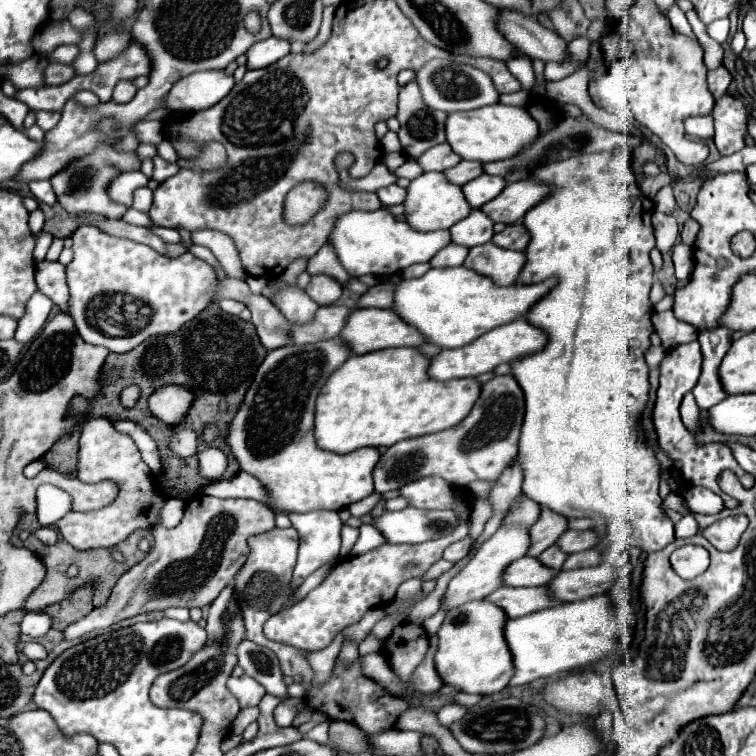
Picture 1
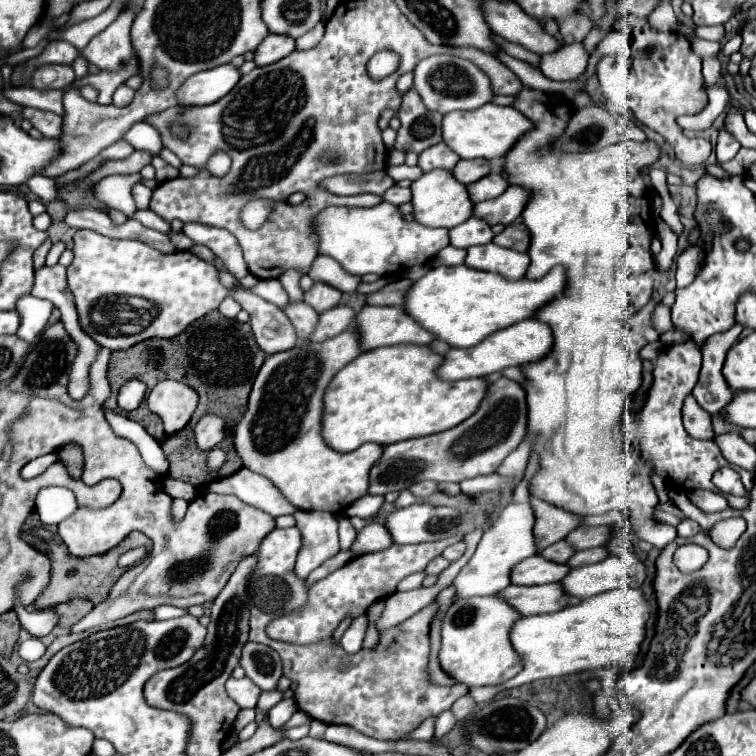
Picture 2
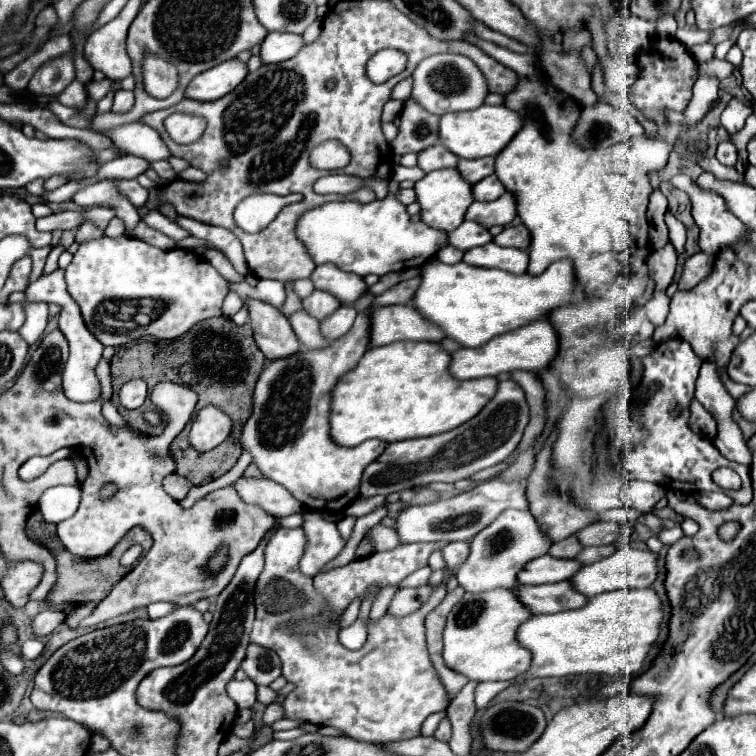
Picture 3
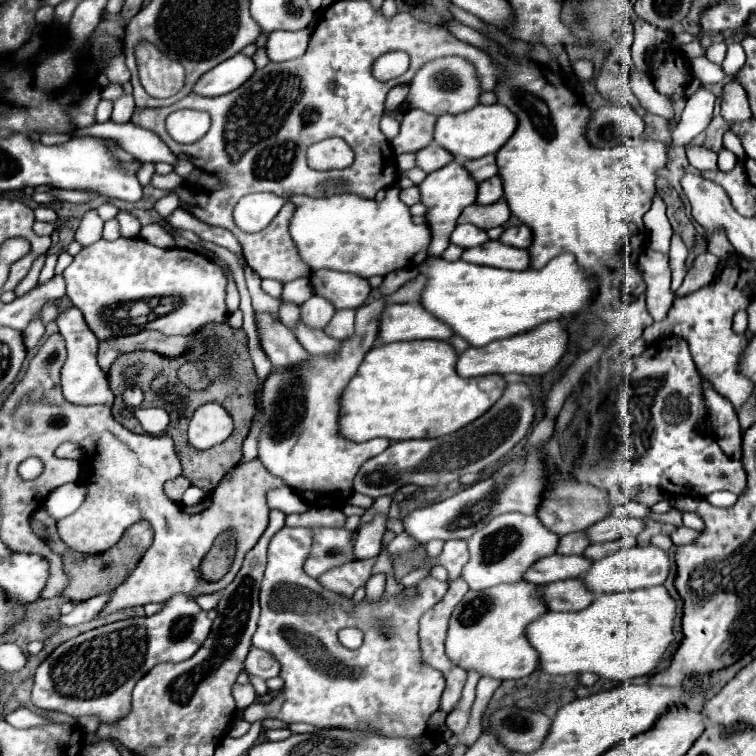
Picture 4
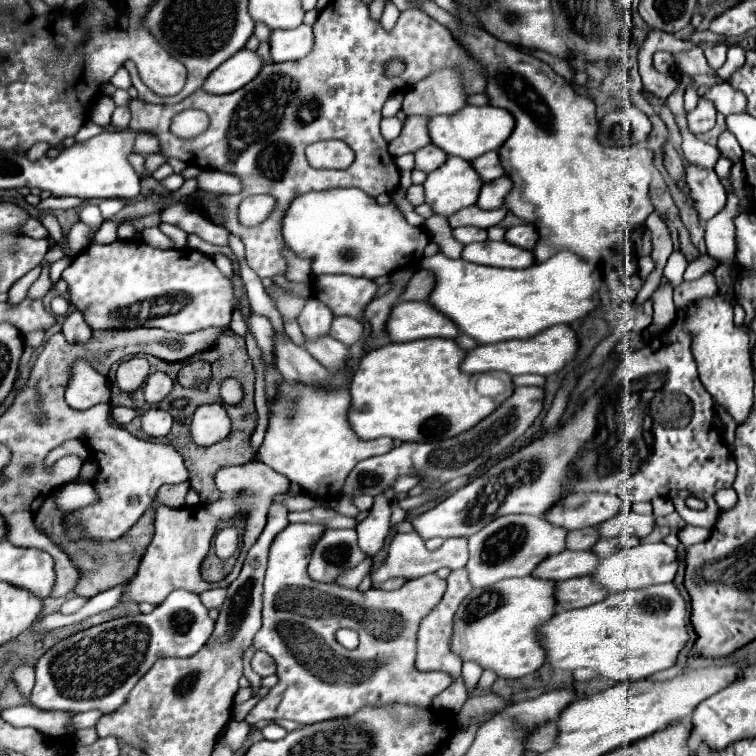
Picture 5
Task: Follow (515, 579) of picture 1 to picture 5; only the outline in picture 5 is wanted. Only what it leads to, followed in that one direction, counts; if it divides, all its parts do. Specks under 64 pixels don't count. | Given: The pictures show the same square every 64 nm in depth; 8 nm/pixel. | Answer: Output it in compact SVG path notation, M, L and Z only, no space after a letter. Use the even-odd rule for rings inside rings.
M564 550L556 556L542 560L542 564L536 566L532 576L540 578L540 580L560 582L560 580L578 578L578 576L590 576L594 572L596 564L598 564L598 558L590 550L584 550L584 552Z

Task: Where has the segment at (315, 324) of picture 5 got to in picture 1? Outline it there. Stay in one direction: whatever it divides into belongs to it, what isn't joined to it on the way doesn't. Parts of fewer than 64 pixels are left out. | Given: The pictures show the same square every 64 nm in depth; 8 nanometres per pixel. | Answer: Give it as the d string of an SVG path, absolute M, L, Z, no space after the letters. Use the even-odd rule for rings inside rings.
M312 276L306 292L320 304L332 304L340 298L342 294L342 288L340 284L336 284L336 280L332 280L330 276Z

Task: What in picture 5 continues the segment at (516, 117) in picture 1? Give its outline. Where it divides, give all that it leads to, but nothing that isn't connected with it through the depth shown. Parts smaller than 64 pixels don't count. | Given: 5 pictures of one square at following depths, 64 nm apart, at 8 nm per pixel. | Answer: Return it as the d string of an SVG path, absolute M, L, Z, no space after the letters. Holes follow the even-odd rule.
M468 106L450 116L434 116L428 124L432 142L442 148L448 156L460 156L474 160L490 150L498 150L514 130L514 116L508 110L496 106Z

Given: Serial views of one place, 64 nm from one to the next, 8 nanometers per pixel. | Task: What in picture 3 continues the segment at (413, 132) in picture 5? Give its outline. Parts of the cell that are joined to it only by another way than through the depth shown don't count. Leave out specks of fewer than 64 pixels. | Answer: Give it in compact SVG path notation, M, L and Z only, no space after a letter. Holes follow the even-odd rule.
M412 98L404 100L400 120L402 120L400 132L390 144L394 154L422 152L428 146L434 146L438 142L440 118L436 114L430 114L428 110L420 108L420 104L416 104Z

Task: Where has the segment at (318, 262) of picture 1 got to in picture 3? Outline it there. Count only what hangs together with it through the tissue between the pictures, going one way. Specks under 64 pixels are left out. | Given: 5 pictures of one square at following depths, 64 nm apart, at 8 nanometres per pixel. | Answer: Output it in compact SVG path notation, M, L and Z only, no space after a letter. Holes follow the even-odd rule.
M318 264L310 278L316 288L334 294L342 304L354 302L366 292L366 284L360 276L344 272L334 264Z

